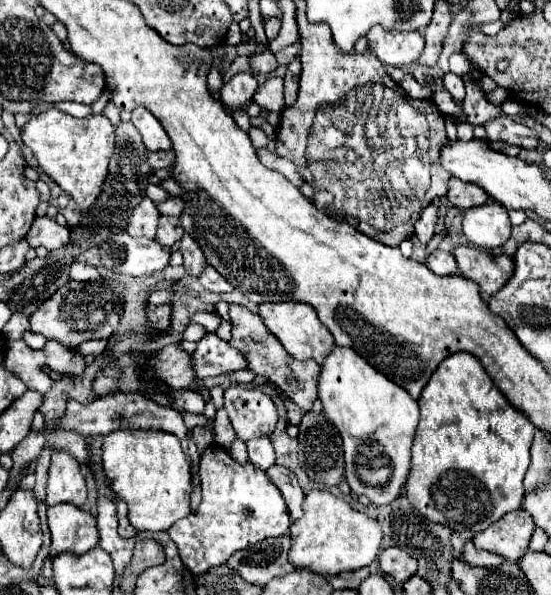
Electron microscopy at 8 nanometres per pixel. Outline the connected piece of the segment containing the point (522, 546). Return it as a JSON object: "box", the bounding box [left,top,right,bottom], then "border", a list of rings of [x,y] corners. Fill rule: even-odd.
{"box":[473,509,535,561],"border":[[[519,509],[511,515],[503,515],[499,523],[493,523],[485,531],[477,533],[473,537],[473,543],[479,549],[503,555],[509,561],[517,561],[529,549],[529,539],[533,531],[535,523],[531,515]]]}

